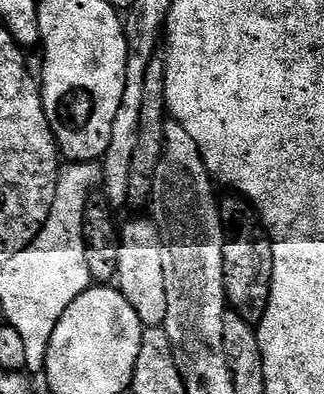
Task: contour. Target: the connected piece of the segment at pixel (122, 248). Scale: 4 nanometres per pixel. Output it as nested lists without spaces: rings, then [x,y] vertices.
[[[144,217],[136,219],[118,231],[115,280],[120,293],[137,312],[140,321],[146,327],[163,326],[168,309],[166,287],[164,287],[159,235],[151,220]]]

